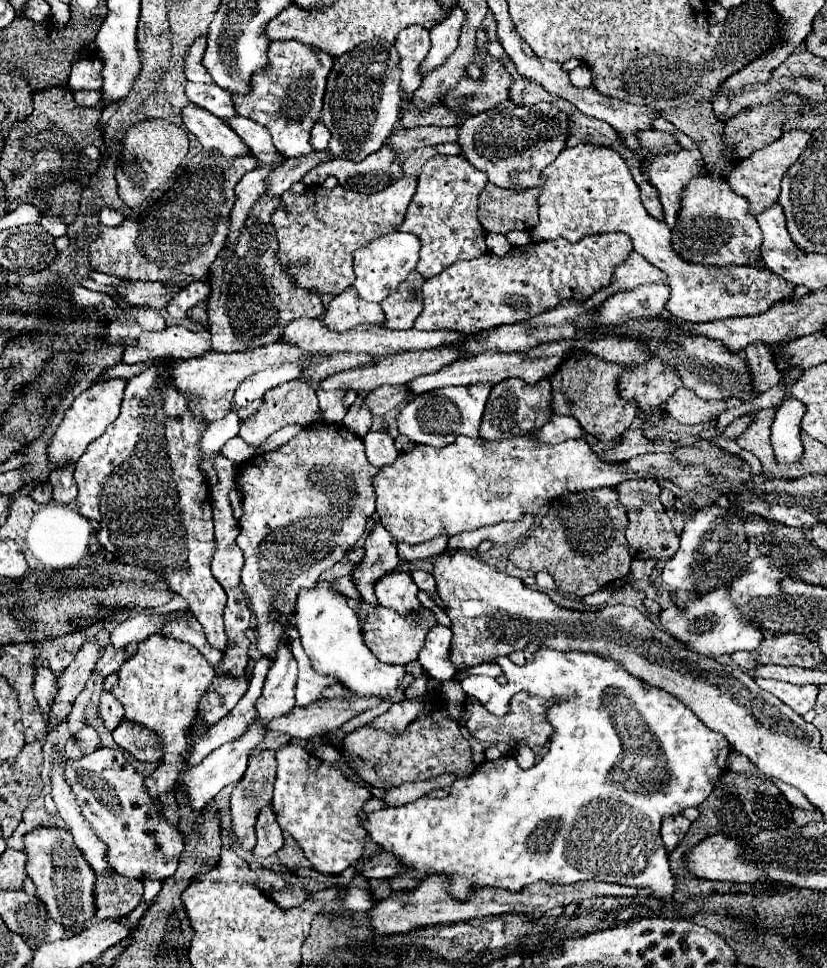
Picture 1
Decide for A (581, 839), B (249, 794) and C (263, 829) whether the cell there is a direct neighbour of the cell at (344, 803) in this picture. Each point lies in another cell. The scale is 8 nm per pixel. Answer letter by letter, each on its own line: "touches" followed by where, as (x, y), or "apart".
A: touches (364, 828)
B: touches (275, 776)
C: touches (276, 817)

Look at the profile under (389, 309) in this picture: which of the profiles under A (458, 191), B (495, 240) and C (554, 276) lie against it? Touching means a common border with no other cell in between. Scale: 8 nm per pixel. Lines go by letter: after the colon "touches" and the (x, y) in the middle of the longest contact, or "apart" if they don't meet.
A: touches (420, 274)
B: apart
C: touches (423, 302)

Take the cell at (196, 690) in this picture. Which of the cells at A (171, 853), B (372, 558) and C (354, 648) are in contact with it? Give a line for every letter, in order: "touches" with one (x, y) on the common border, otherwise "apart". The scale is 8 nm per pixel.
A: touches (148, 791)
B: apart
C: apart

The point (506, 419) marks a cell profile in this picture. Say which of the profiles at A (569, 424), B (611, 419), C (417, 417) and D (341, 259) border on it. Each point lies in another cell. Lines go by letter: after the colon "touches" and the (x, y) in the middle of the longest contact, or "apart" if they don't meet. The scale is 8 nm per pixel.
A: touches (543, 424)
B: touches (551, 395)
C: touches (483, 410)
D: apart

